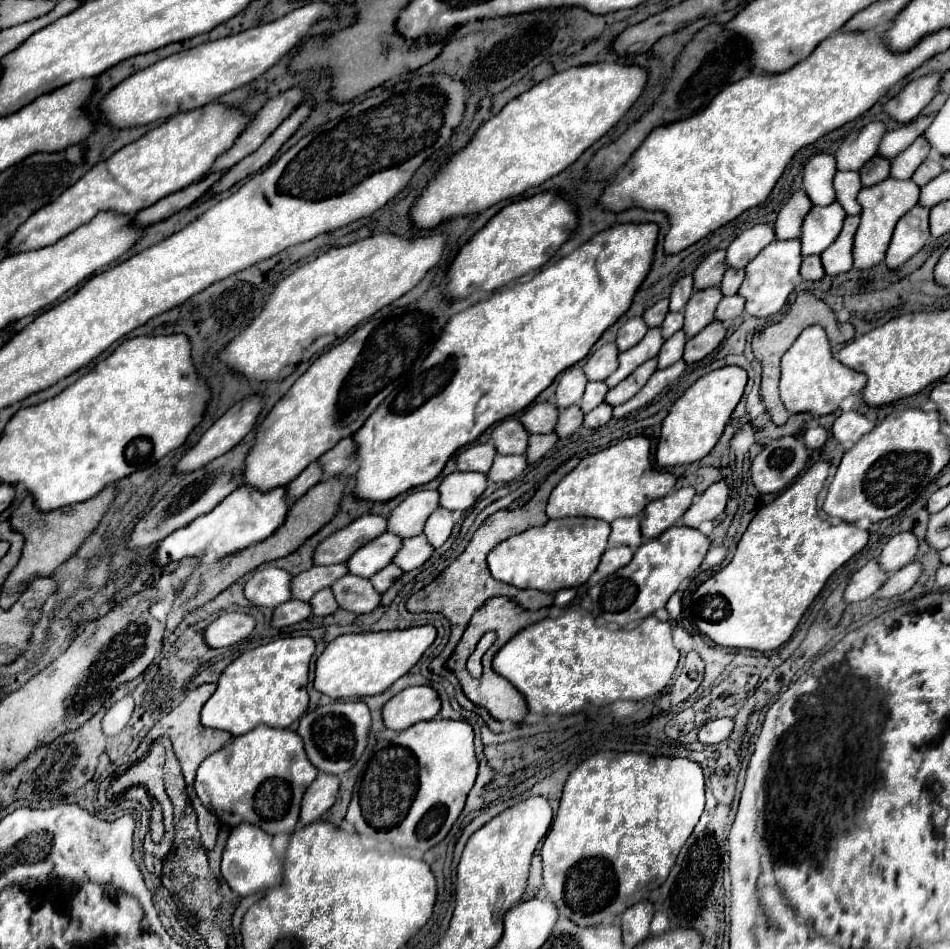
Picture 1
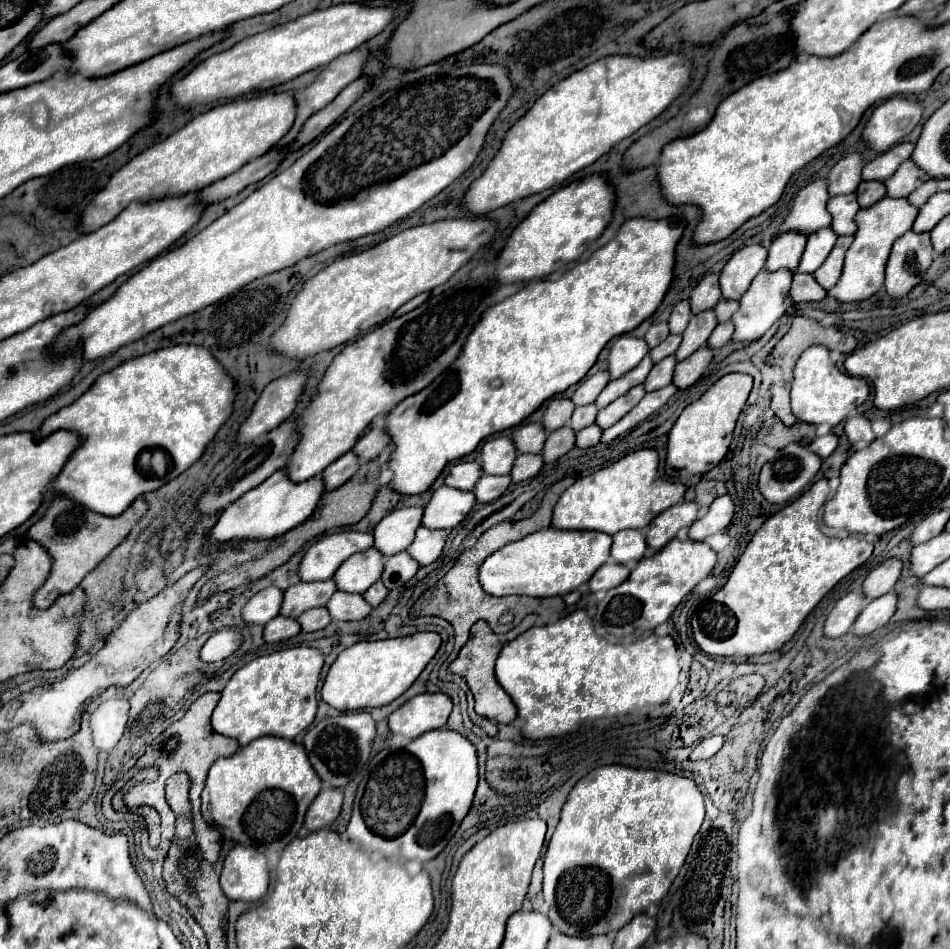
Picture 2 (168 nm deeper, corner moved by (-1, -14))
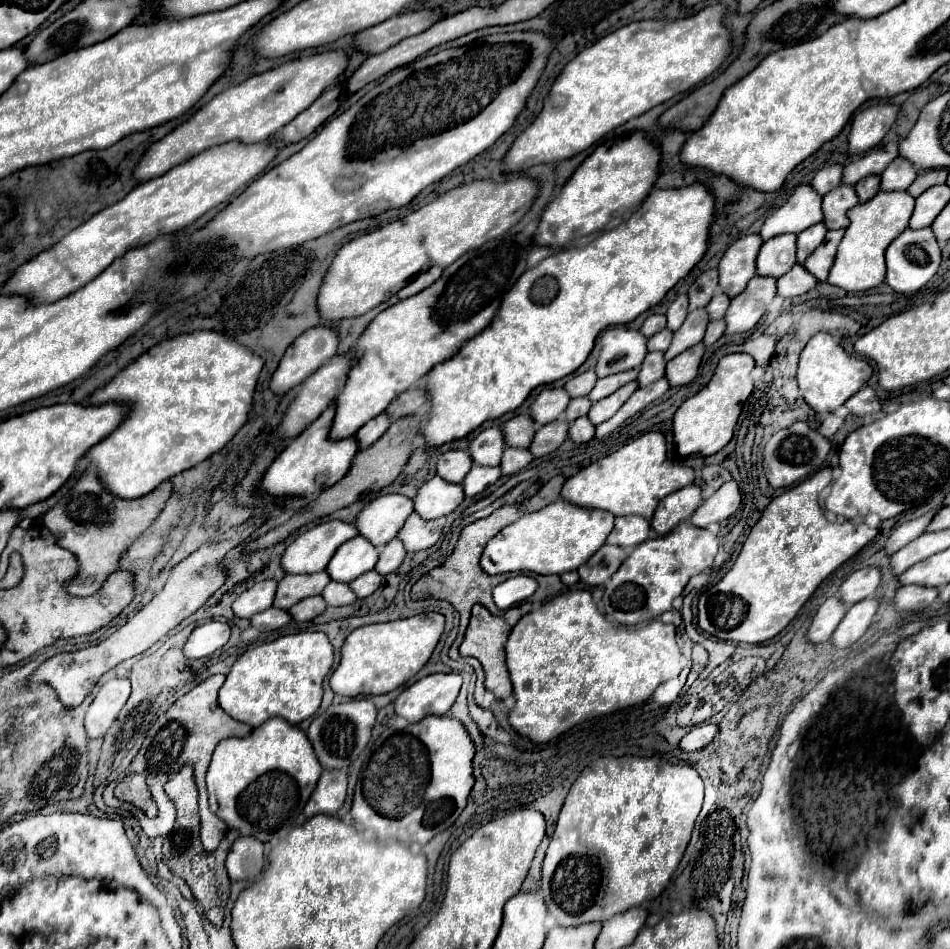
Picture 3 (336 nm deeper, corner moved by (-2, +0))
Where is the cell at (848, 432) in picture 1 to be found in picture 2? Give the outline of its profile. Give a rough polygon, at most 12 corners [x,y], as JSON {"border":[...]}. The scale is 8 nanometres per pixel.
{"border":[[864,415],[846,421],[844,433],[852,445],[872,441],[870,421]]}

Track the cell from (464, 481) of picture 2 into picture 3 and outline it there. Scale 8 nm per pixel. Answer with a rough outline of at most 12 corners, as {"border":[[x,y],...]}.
{"border":[[447,451],[437,459],[437,475],[461,483],[473,467],[467,451]]}

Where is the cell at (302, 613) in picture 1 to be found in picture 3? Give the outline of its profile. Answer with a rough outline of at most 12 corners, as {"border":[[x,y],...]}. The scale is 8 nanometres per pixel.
{"border":[[283,609],[255,613],[251,625],[259,631],[281,629],[291,621]]}

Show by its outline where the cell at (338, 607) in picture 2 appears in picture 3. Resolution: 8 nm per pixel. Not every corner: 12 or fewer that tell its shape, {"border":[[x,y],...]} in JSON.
{"border":[[335,583],[323,589],[325,603],[333,607],[351,605],[357,599],[349,585]]}

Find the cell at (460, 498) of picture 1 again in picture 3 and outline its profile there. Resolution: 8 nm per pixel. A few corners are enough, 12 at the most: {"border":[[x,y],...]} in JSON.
{"border":[[435,475],[413,499],[429,521],[449,515],[463,501],[463,487]]}

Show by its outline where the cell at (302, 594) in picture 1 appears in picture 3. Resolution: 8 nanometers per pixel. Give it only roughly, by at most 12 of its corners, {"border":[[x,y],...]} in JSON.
{"border":[[325,571],[285,575],[273,607],[291,609],[305,597],[321,595]]}

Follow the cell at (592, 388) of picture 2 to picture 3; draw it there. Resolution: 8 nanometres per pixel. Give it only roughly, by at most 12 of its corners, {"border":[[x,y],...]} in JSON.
{"border":[[595,371],[569,379],[565,383],[573,399],[583,397],[593,389],[597,375]]}

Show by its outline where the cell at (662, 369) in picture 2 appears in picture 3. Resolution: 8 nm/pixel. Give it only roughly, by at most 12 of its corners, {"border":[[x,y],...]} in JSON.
{"border":[[659,351],[647,353],[641,363],[639,387],[665,377],[665,359]]}

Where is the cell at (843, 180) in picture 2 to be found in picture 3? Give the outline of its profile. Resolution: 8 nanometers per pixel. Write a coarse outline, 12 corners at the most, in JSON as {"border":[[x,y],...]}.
{"border":[[825,165],[811,181],[823,197],[841,183],[843,167]]}

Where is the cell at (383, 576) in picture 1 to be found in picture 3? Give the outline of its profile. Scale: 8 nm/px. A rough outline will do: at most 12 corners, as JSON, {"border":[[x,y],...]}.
{"border":[[377,571],[353,579],[349,587],[359,599],[369,597],[381,585]]}

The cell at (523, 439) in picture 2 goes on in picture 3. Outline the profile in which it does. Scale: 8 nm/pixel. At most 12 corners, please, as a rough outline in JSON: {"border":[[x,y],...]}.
{"border":[[529,415],[505,421],[507,447],[527,449],[535,435]]}

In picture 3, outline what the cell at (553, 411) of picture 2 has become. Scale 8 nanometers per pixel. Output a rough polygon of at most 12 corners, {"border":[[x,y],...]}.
{"border":[[543,389],[529,407],[535,427],[559,419],[571,397]]}

